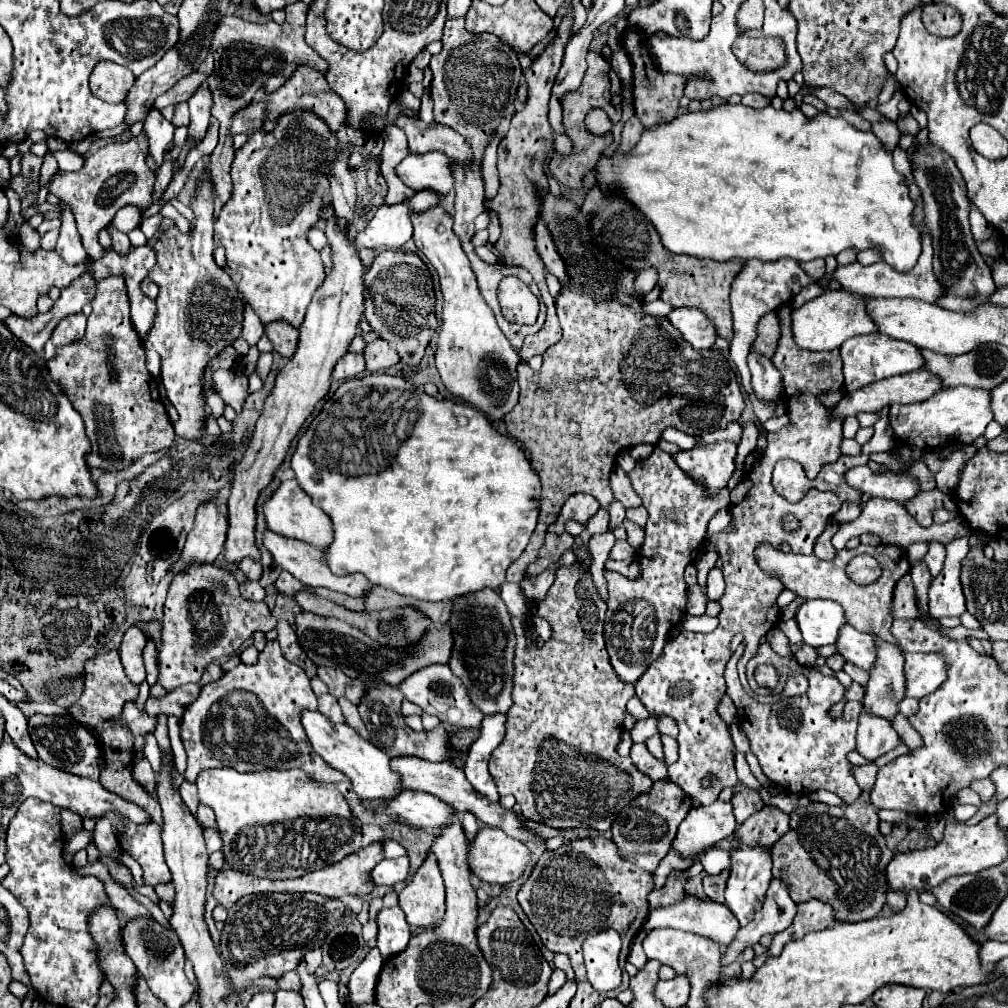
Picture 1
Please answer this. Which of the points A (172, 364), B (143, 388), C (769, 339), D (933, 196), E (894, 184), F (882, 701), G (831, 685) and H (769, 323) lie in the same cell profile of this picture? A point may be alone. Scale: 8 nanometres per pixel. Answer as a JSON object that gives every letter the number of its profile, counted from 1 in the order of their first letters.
{"A":1,"B":2,"C":3,"D":4,"E":5,"F":6,"G":7,"H":3}

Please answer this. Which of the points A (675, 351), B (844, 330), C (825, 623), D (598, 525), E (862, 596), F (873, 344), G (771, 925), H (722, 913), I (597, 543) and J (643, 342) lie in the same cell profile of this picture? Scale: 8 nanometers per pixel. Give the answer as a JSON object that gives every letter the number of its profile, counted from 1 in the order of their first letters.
{"A":1,"B":2,"C":3,"D":4,"E":5,"F":6,"G":7,"H":8,"I":9,"J":1}

